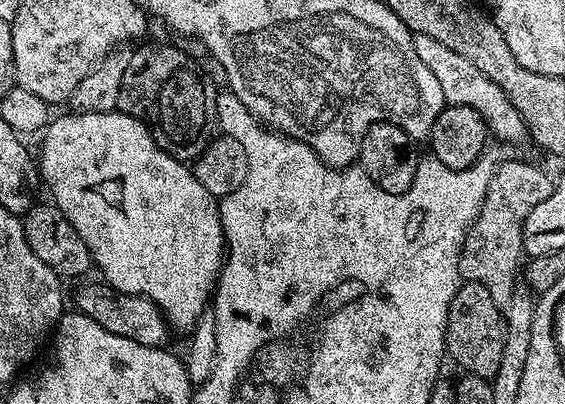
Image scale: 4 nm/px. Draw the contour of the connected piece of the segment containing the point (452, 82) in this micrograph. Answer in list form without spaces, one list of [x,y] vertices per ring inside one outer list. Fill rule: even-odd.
[[[413,34],[413,47],[419,60],[423,60],[423,64],[427,64],[427,68],[431,68],[431,72],[435,74],[435,80],[439,80],[439,88],[443,90],[443,96],[448,105],[475,108],[475,112],[483,116],[488,133],[492,137],[494,134],[501,142],[526,141],[525,121],[523,116],[519,116],[515,104],[511,104],[503,88],[499,88],[495,80],[483,76],[483,72],[479,72],[479,68],[471,64],[471,60],[459,56],[459,52],[451,52],[447,44],[439,44],[439,40],[431,40],[431,36]]]

